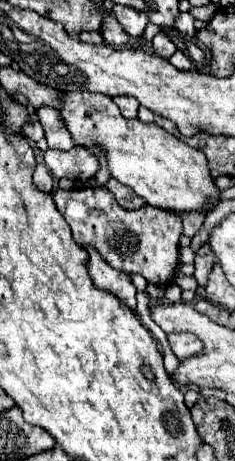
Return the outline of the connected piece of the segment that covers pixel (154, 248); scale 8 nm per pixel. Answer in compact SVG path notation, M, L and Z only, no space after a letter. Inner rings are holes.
M58 188L52 192L52 198L80 246L94 248L112 268L124 274L142 274L156 286L170 284L180 262L178 238L182 234L182 220L178 214L152 206L124 210L106 188Z

